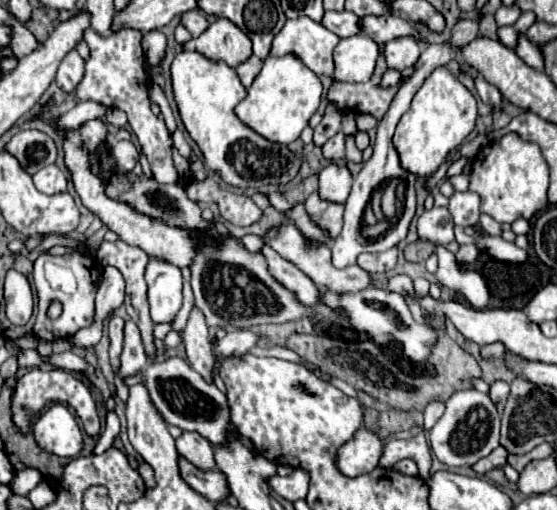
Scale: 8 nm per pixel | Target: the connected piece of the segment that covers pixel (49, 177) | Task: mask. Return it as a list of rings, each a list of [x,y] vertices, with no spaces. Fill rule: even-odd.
[[[52,164],[52,166],[46,166],[46,168],[42,168],[40,172],[34,174],[34,184],[44,194],[62,194],[62,192],[66,192],[68,180],[58,170],[58,166]]]

